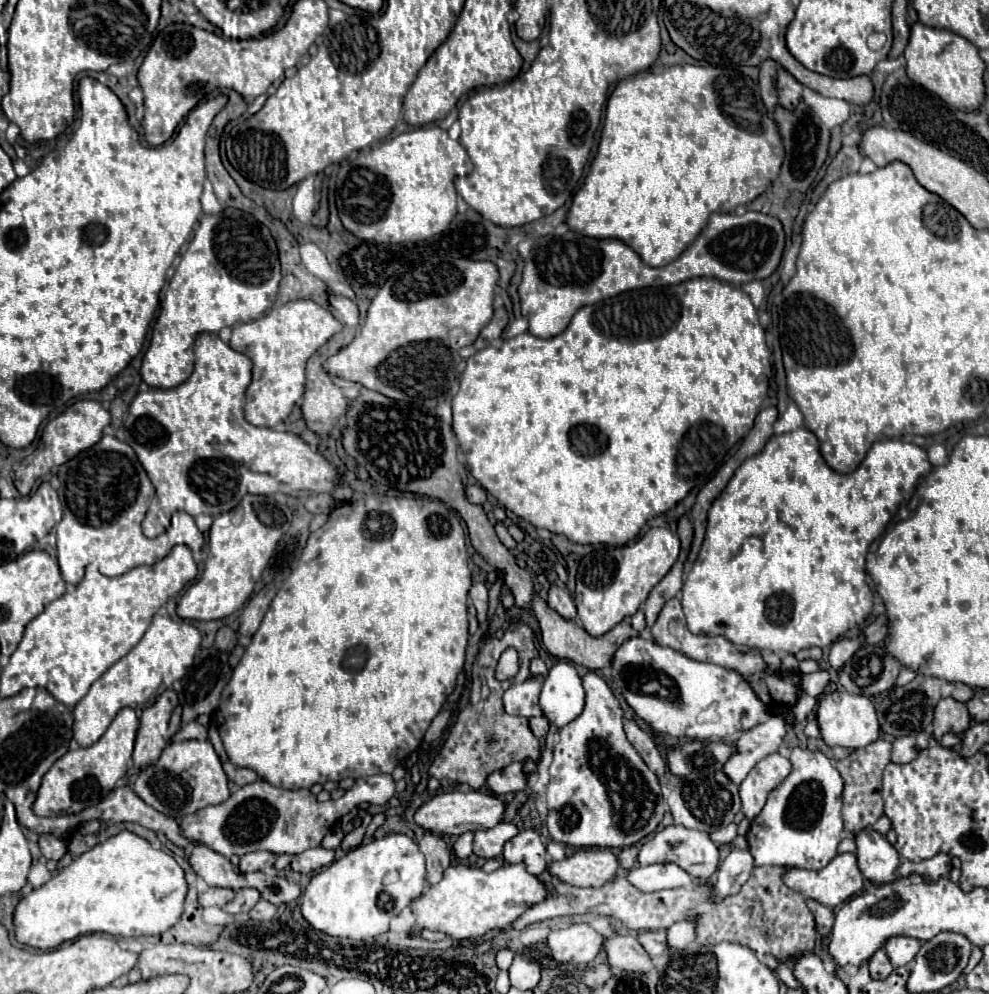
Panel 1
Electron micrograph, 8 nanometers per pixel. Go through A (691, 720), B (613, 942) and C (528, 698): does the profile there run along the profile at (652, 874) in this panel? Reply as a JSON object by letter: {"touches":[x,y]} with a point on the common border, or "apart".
{"A":"apart","B":"apart","C":"apart"}

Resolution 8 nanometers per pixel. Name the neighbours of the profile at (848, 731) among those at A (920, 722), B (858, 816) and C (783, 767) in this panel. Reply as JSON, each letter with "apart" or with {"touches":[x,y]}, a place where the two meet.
{"A":{"touches":[877,718]},"B":{"touches":[867,744]},"C":"apart"}

